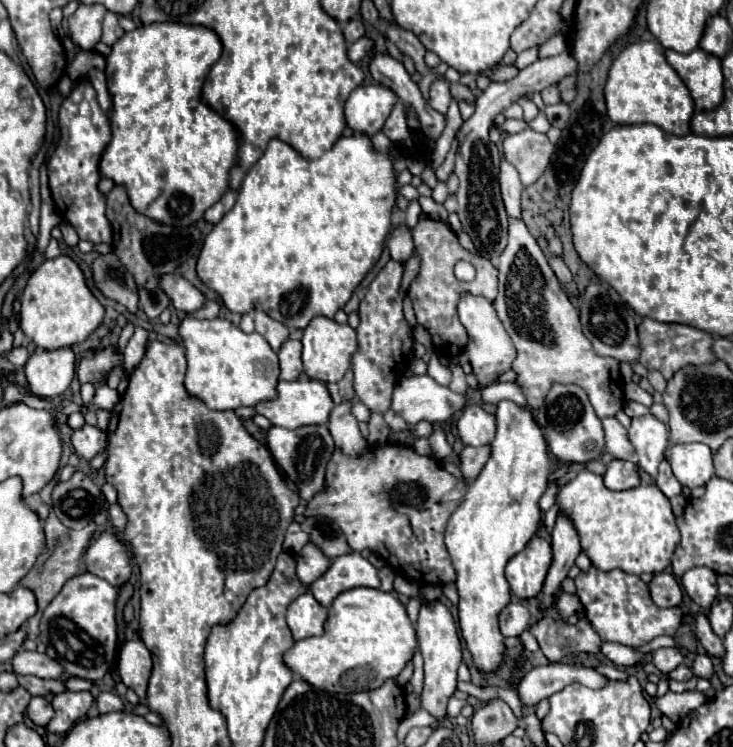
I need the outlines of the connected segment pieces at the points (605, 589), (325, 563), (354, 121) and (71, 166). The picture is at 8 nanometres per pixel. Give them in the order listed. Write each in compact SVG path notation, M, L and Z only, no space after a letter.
M592 565L586 573L580 571L574 581L578 589L576 595L586 611L586 619L592 623L594 631L600 635L602 641L640 647L650 643L654 637L674 635L682 623L682 609L658 607L650 597L648 585L638 575L630 575L620 569L600 571Z
M306 543L298 555L298 577L302 583L312 585L326 569L330 567L330 559L322 553L322 549L314 543Z
M362 85L350 93L346 101L346 121L352 131L374 135L380 131L398 103L398 97L392 89L384 85Z
M80 79L72 93L60 105L60 131L62 139L48 161L50 192L58 211L66 223L74 227L82 241L112 243L110 223L106 223L106 195L98 191L100 157L110 143L110 121L96 101L96 91L88 79Z

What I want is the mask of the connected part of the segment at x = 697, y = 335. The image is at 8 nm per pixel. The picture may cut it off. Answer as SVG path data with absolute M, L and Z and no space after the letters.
M644 317L644 321L638 325L638 337L640 337L640 363L652 371L660 371L666 379L670 375L690 363L712 363L716 357L712 353L712 335L706 331L698 331L688 325L678 323L660 323L650 317Z

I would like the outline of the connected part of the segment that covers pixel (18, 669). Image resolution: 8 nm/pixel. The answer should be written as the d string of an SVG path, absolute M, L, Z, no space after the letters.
M20 649L12 659L12 665L16 675L36 675L42 679L60 679L64 675L64 667L58 661L38 651Z

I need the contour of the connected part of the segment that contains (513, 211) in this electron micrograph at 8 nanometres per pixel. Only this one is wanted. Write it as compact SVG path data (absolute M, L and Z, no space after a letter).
M502 161L500 165L500 187L502 187L502 201L506 207L508 217L512 219L522 219L520 217L520 193L522 193L522 183L518 179L518 171L514 171L514 167L510 167L510 163Z

